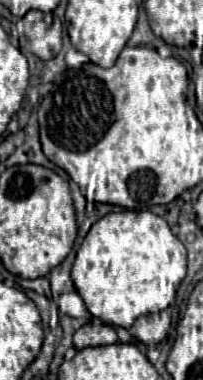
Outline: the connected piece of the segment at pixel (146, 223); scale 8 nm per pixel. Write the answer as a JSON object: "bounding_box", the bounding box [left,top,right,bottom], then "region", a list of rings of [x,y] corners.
{"bounding_box":[71,211,187,329],"region":[[[117,211],[89,229],[77,251],[71,279],[93,317],[129,329],[137,317],[159,313],[175,301],[185,271],[187,251],[163,217],[151,211]]]}

